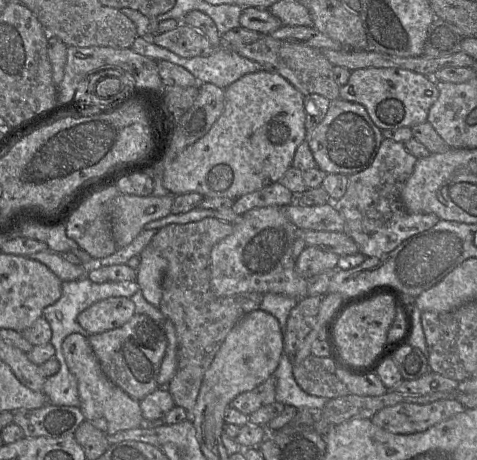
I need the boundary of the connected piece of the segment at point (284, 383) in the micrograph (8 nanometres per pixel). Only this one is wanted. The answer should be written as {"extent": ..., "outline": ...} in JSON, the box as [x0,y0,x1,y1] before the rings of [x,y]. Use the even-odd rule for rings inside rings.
{"extent":[275,354,329,412],"outline":[[[287,354],[281,355],[275,377],[275,401],[299,410],[320,412],[329,399],[306,393],[293,376],[293,363]]]}

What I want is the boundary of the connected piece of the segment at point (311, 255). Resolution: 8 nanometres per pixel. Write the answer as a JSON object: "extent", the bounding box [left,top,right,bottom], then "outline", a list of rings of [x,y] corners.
{"extent":[295,246,339,278],"outline":[[[315,246],[303,249],[298,258],[295,259],[296,272],[306,278],[337,269],[339,255]]]}

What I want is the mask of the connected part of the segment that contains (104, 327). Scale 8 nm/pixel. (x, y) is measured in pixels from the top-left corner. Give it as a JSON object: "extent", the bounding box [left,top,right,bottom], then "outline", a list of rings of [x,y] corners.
{"extent":[77,297,135,335],"outline":[[[109,297],[82,311],[77,322],[92,335],[119,328],[135,314],[135,304],[130,298]]]}

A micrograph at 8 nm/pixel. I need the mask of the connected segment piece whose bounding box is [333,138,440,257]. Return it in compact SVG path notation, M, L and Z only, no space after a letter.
M384 138L372 164L349 176L345 195L333 201L345 220L345 233L353 239L364 256L383 256L406 239L429 230L440 221L435 214L409 213L402 204L403 186L413 173L417 160L404 148L403 143Z

